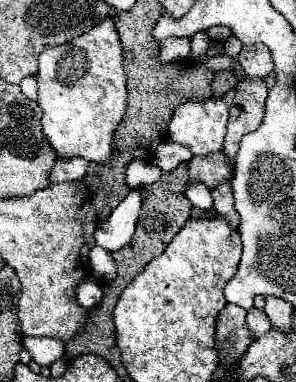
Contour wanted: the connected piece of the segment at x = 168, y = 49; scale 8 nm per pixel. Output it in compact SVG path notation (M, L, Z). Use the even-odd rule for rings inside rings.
M168 38L166 42L160 42L160 58L162 58L162 62L182 60L188 54L190 54L190 40L188 38Z

